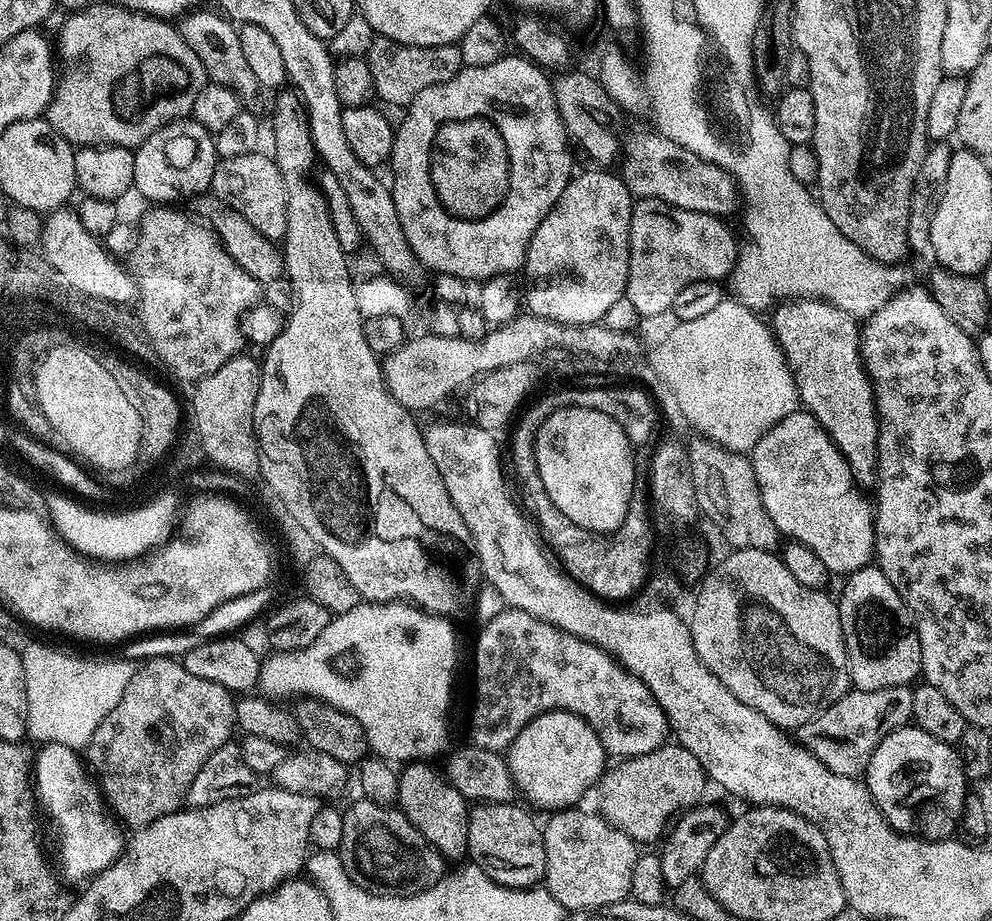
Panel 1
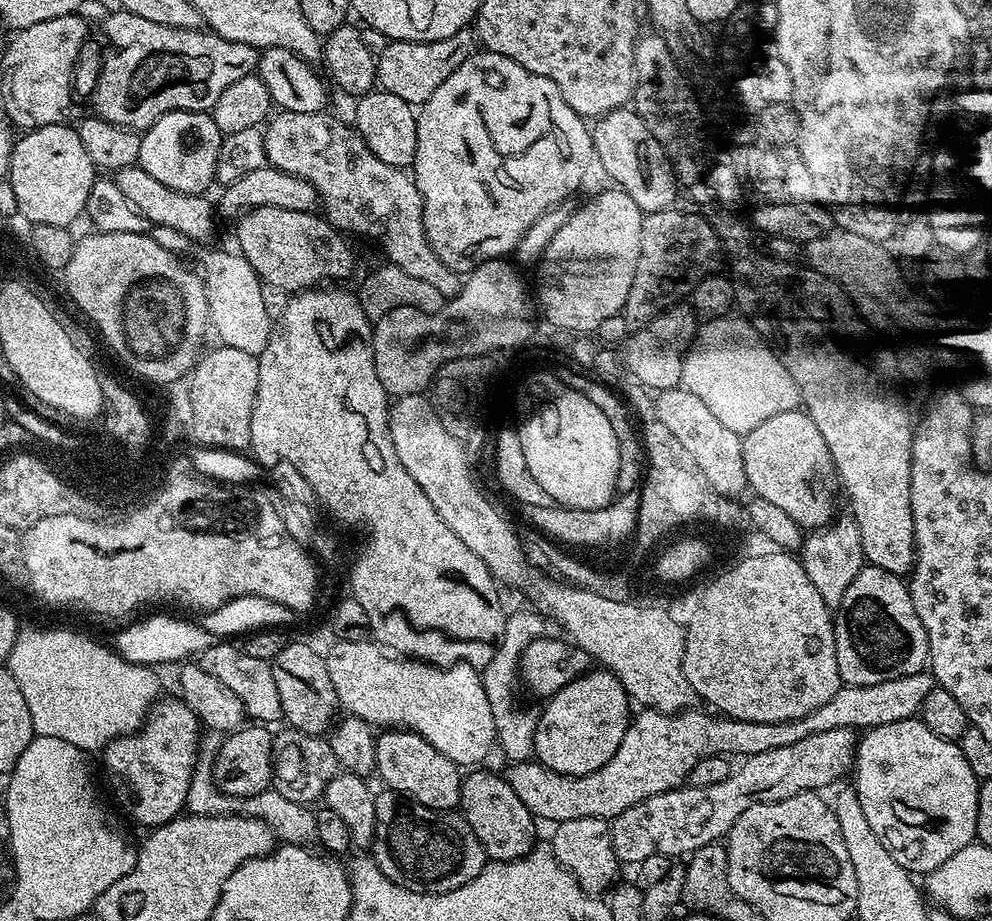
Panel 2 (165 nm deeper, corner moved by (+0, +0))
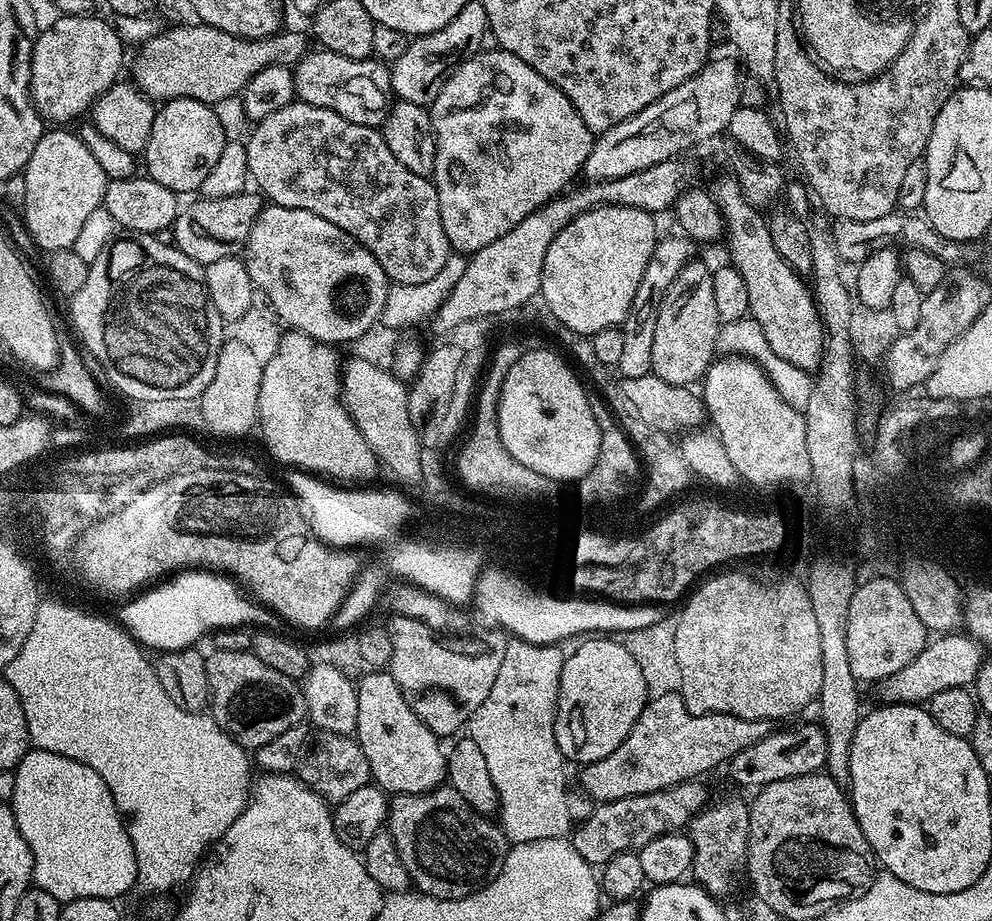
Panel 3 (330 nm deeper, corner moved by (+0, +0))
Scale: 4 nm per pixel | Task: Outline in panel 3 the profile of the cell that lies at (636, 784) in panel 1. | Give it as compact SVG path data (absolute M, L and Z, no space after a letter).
M813 722L813 724L800 724L797 728L788 728L785 732L774 730L762 742L758 742L754 746L746 746L746 750L738 750L738 754L734 754L732 759L727 761L726 769L728 768L734 783L741 784L744 788L752 788L751 790L759 790L770 782L809 776L812 772L819 772L827 765L827 762L828 742L826 734L819 723Z

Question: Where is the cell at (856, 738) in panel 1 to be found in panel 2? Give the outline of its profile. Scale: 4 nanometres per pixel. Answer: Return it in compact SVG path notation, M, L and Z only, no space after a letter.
M835 728L818 734L810 734L802 738L802 742L794 742L794 746L782 746L778 750L766 750L766 754L747 757L740 769L729 771L728 777L722 782L714 782L706 786L681 787L671 792L659 792L657 796L646 798L618 814L611 821L612 845L617 861L621 865L629 864L635 866L641 864L651 856L666 856L675 858L687 857L689 854L705 848L707 844L714 844L723 841L728 831L750 810L755 804L769 804L778 802L782 798L792 796L796 792L803 792L811 789L812 771L816 772L844 772L853 767L854 757L858 751L858 736L853 729Z

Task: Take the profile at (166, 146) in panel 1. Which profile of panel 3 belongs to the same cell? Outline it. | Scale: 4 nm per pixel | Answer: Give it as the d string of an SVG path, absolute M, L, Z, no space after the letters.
M197 100L161 103L150 130L150 142L142 153L142 159L148 163L147 175L174 193L195 193L206 182L206 174L218 162L226 142L224 124L216 112L219 111L213 105Z

